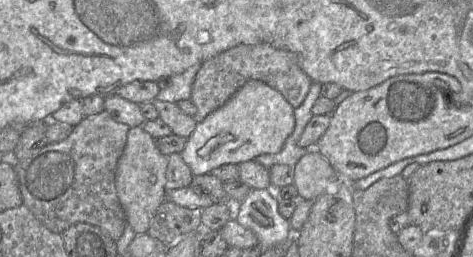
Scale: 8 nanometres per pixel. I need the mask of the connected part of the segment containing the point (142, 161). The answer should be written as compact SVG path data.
M142 126L130 127L127 142L115 171L115 188L124 210L127 225L137 234L147 233L151 219L166 200L166 170L168 156L162 154L156 140Z

